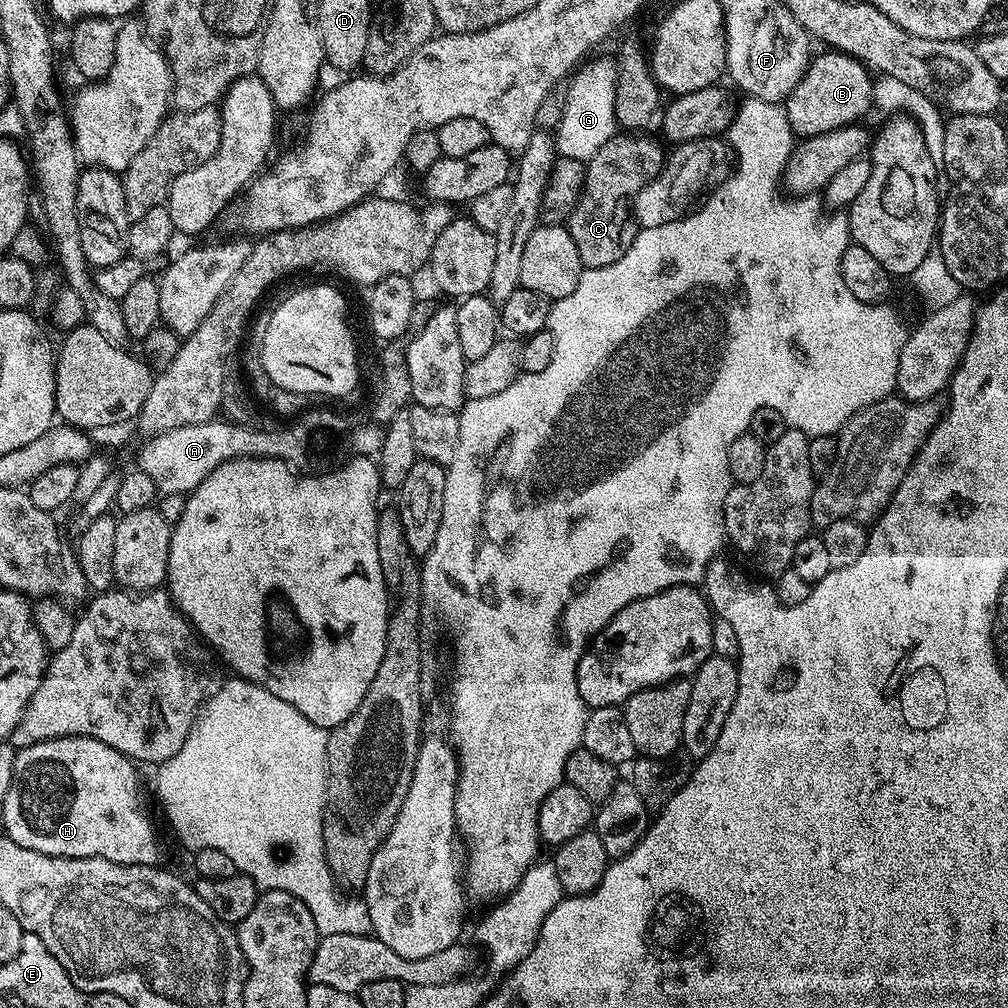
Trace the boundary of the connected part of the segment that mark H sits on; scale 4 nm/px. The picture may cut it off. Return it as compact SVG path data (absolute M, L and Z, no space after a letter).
M63 736L19 749L14 758L14 778L6 794L3 831L18 846L47 856L73 856L89 860L97 856L119 864L159 865L160 840L140 801L137 765L114 746L85 736Z

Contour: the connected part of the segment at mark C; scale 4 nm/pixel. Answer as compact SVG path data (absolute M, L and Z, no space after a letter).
M615 134L586 161L584 189L566 225L585 268L616 264L636 240L638 228L630 215L630 198L659 174L666 159L665 145L644 135L648 134Z

